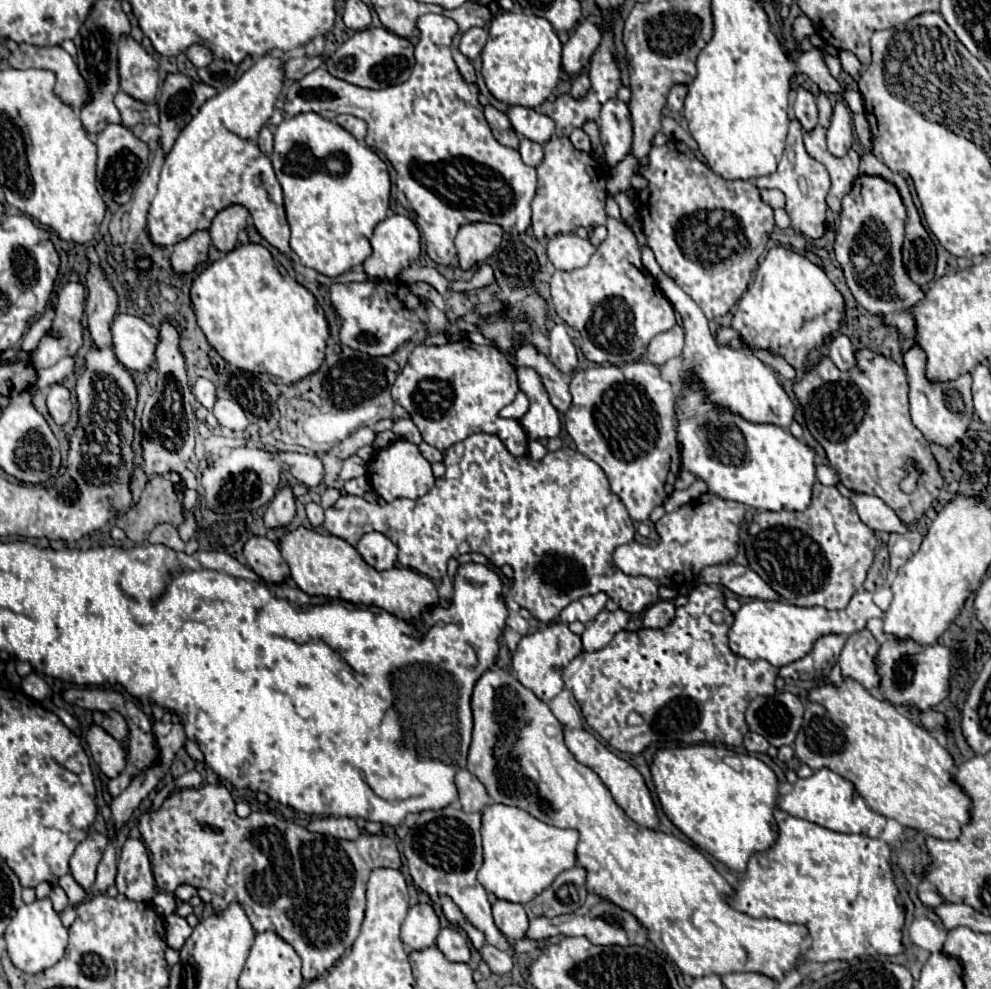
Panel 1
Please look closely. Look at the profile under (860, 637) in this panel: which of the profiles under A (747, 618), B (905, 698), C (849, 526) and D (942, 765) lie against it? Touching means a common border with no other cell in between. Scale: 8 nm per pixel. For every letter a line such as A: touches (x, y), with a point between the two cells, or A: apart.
A: touches (856, 631)
B: touches (877, 670)
C: apart
D: touches (860, 684)

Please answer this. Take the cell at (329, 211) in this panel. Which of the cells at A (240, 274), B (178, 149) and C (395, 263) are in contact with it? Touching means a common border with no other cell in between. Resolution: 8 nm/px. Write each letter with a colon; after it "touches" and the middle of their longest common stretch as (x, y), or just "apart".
A: apart
B: touches (283, 203)
C: touches (371, 236)

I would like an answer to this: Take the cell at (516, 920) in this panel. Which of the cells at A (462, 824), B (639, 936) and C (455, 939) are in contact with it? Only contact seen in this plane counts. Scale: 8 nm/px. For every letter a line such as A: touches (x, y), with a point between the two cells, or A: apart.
A: touches (497, 926)
B: touches (528, 927)
C: apart

